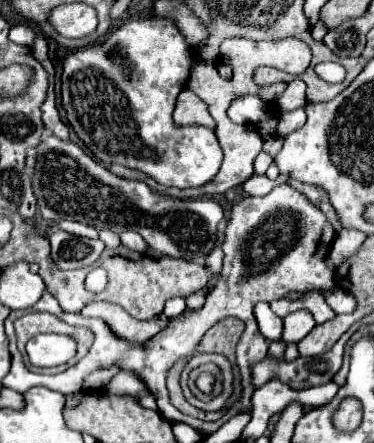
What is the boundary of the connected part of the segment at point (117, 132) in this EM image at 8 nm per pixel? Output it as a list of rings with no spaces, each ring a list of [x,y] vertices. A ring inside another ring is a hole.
[[[166,18],[130,20],[114,30],[106,42],[76,50],[64,60],[62,108],[76,136],[104,164],[118,162],[152,176],[158,184],[174,188],[196,188],[210,182],[222,164],[222,150],[216,134],[204,126],[174,126],[172,112],[178,94],[186,88],[192,66],[190,46],[176,26]]]

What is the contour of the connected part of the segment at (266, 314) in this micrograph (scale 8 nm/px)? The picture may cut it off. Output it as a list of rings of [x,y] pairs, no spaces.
[[[268,302],[256,304],[254,316],[256,316],[258,326],[260,326],[262,336],[264,336],[268,342],[280,342],[280,340],[282,340],[284,322],[282,322],[280,316],[276,316],[276,314],[270,310]]]

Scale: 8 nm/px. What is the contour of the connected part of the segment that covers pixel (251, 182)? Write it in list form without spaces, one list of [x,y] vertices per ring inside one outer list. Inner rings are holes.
[[[280,174],[276,180],[270,180],[270,178],[266,178],[266,176],[252,176],[252,178],[248,178],[244,184],[242,184],[242,190],[246,192],[246,196],[262,196],[264,192],[270,192],[274,186],[278,186],[278,184],[282,184],[282,182],[286,182],[288,180],[288,176],[284,176],[284,174]]]

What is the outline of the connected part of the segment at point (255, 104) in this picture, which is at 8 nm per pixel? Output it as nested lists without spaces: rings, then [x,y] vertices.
[[[248,94],[248,96],[238,96],[232,100],[230,108],[226,110],[228,118],[236,124],[244,124],[244,122],[256,122],[264,116],[262,112],[262,102],[260,98]]]

